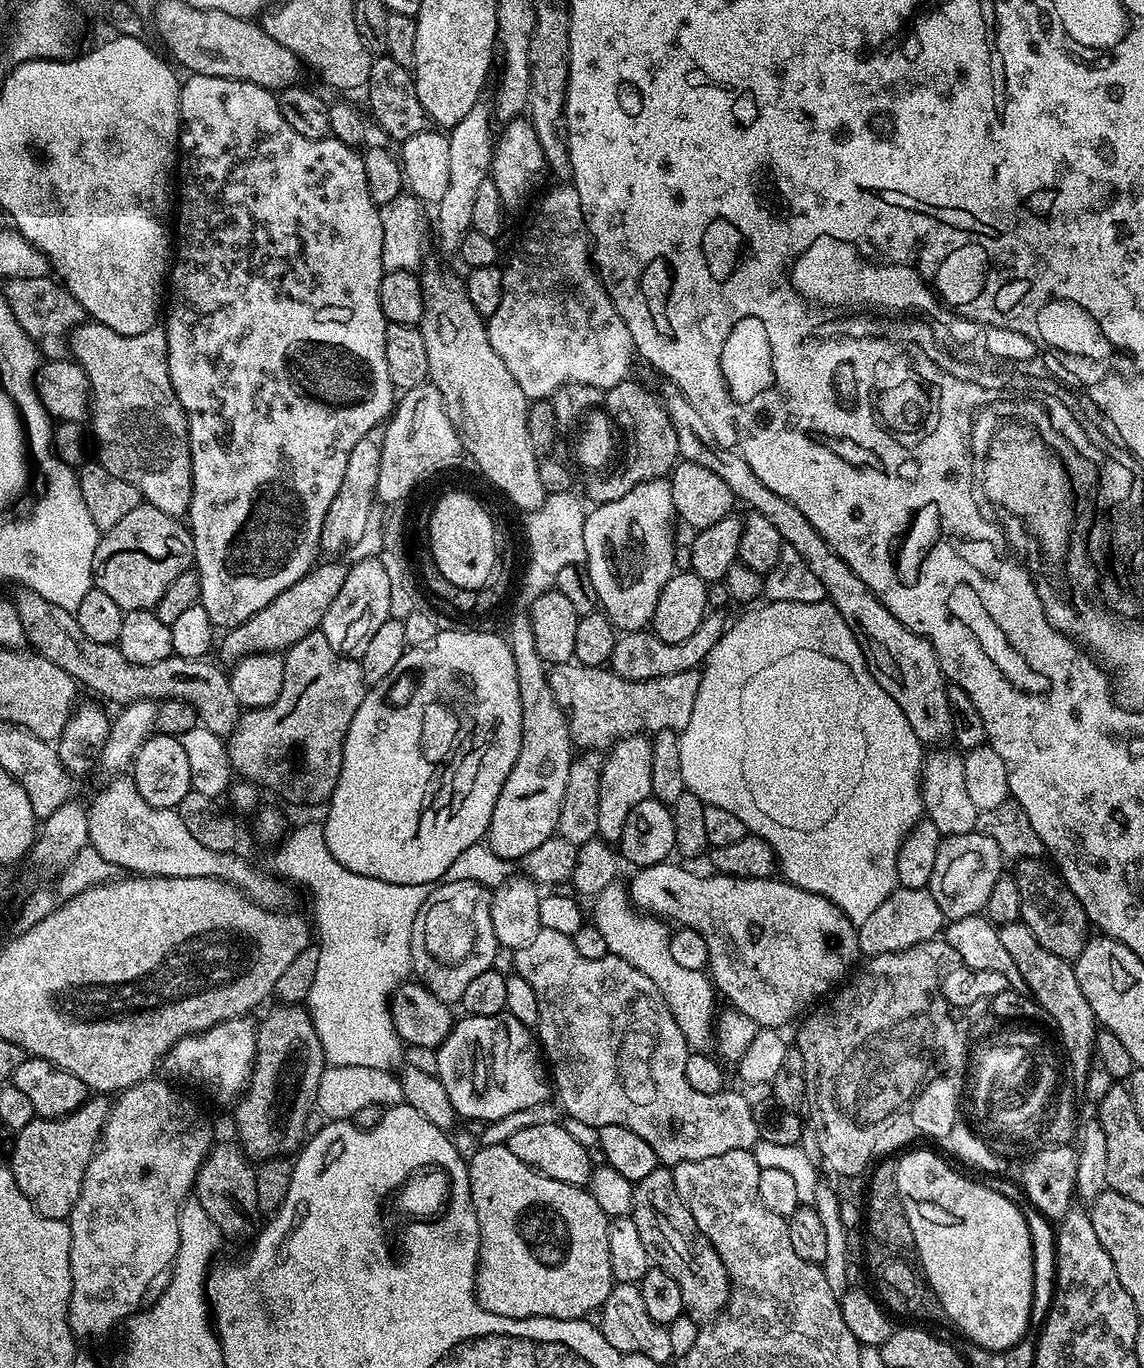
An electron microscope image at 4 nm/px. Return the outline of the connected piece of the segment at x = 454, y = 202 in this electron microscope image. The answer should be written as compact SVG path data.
M476 104L470 114L466 114L466 118L462 118L462 122L455 124L447 133L450 146L450 186L446 186L442 198L434 205L434 234L440 238L440 248L444 252L459 253L462 238L466 238L466 234L472 231L474 201L478 190L482 182L490 179L494 147L494 112L489 105L487 108L486 104Z

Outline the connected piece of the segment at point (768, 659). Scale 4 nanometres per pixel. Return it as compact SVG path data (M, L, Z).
M828 599L818 602L771 602L761 603L747 609L745 616L729 623L724 636L710 650L710 654L702 665L698 694L694 698L694 714L690 714L690 722L679 733L680 753L682 754L682 778L687 791L692 792L703 804L722 806L722 810L730 810L748 827L749 833L762 838L776 853L778 872L790 884L819 892L826 897L850 922L859 926L890 898L892 891L898 886L898 850L900 843L908 837L908 832L924 816L924 803L920 793L920 769L924 766L925 745L914 734L910 722L906 722L906 714L902 714L902 706L878 686L869 657L860 649L861 641L855 632L834 610Z

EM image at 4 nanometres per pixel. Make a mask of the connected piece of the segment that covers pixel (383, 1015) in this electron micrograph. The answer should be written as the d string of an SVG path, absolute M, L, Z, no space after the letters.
M323 823L304 824L290 832L287 833L288 840L286 836L279 841L280 849L269 858L266 868L289 885L305 884L312 891L312 912L316 915L314 928L318 940L320 936L320 953L318 971L314 977L314 986L310 986L306 1007L314 1022L314 1030L318 1030L318 1042L322 1042L324 1059L329 1065L399 1069L405 1045L395 1029L389 1003L395 990L413 975L412 931L418 910L428 897L429 885L382 882L378 878L346 870L346 866L342 866L342 862L338 862L338 858L334 858L326 846Z

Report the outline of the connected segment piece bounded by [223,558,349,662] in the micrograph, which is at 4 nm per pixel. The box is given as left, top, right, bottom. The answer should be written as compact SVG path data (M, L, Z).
M328 558L323 562L317 563L302 578L298 578L298 582L294 582L294 586L290 586L286 590L282 590L282 594L278 594L278 598L274 598L274 602L270 602L262 610L258 610L258 614L254 614L246 622L234 628L229 628L223 633L224 636L224 656L228 662L235 662L242 659L245 654L253 650L267 650L277 654L283 653L285 650L297 644L311 632L317 631L323 625L326 618L326 610L330 610L330 605L334 603L334 598L338 598L338 594L342 590L343 583L346 582L346 574L349 570L347 563L343 564L340 558Z

